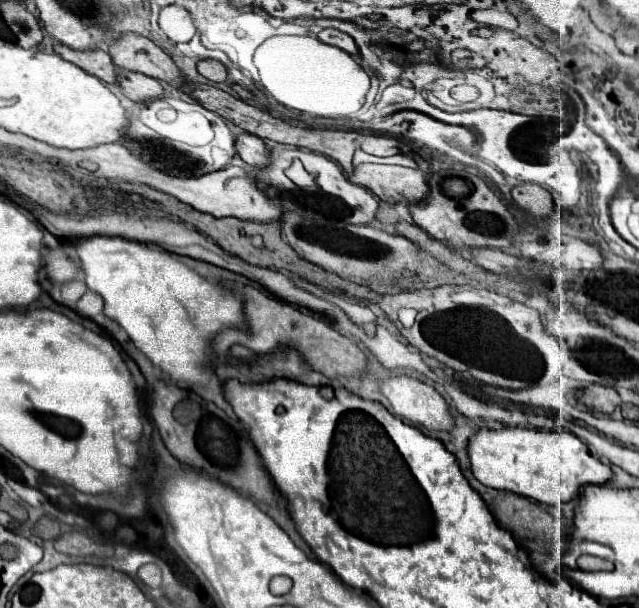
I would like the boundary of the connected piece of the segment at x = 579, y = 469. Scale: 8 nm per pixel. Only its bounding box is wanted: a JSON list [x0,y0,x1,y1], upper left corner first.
[466,427,612,505]

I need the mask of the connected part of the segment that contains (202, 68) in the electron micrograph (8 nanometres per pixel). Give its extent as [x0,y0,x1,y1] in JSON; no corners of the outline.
[198,59,228,83]

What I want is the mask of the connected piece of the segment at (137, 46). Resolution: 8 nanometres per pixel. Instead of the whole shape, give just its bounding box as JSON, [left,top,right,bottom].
[108,33,184,87]

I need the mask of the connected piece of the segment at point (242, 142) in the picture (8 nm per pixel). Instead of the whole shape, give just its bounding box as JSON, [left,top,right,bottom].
[234,133,268,167]

